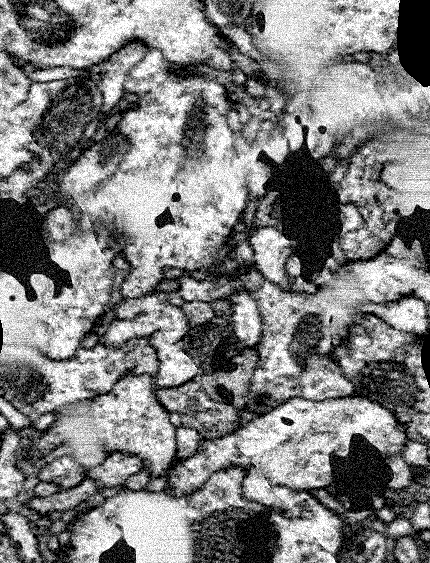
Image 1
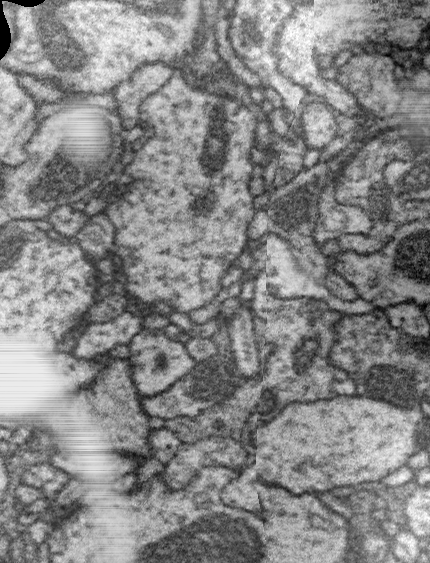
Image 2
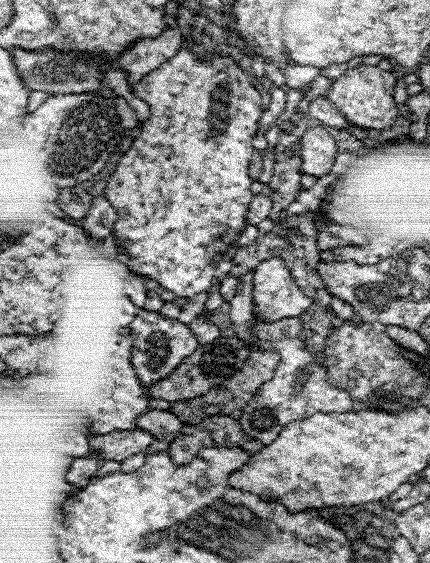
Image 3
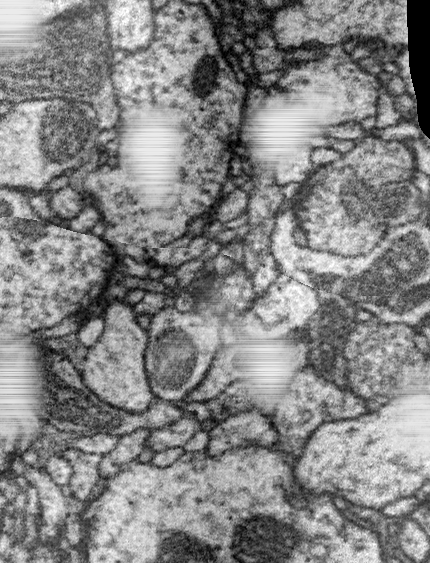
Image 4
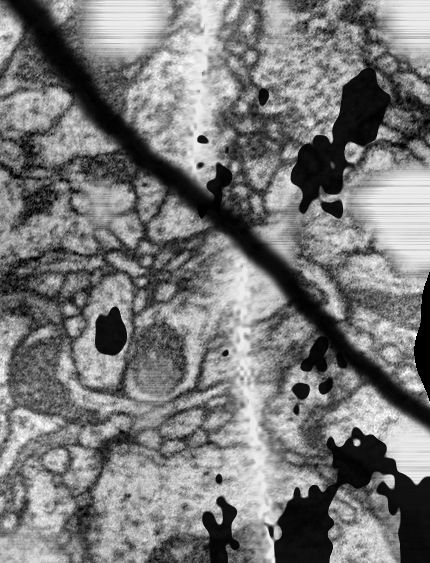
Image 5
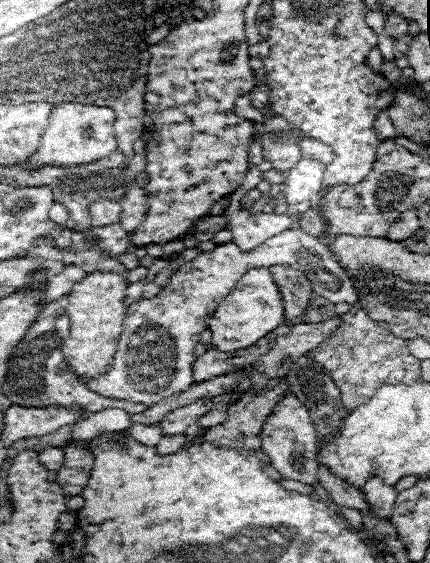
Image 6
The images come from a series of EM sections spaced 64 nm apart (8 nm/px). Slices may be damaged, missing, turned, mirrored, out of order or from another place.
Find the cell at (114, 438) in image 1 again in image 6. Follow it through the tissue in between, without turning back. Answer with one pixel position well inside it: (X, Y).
(96, 305)

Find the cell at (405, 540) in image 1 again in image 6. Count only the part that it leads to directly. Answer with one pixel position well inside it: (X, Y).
(382, 499)

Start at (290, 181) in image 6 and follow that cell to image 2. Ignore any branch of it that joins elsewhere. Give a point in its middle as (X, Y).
(319, 125)

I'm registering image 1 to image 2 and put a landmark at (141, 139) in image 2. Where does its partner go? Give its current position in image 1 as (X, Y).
(122, 109)

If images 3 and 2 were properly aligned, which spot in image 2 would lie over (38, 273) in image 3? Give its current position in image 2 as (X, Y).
(37, 291)

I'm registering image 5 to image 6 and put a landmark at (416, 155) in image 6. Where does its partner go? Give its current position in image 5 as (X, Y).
(405, 157)

